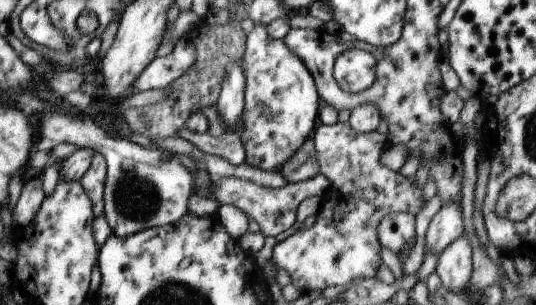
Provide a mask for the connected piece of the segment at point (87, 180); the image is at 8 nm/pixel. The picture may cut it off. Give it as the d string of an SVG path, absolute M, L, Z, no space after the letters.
M95 151L92 164L81 178L81 184L92 203L95 218L104 214L103 190L107 179L107 162L104 156Z

